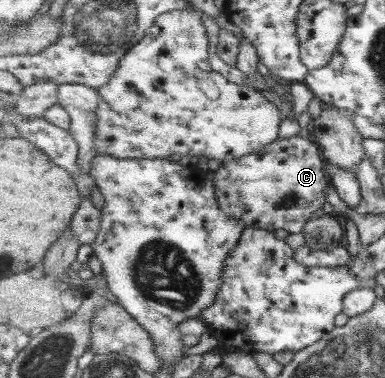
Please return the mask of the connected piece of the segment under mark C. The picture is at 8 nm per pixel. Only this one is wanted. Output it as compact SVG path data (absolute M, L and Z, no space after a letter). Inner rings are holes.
M295 135L294 137L286 139L277 139L275 142L272 142L271 145L265 145L261 150L254 153L255 154L249 154L243 158L237 158L237 160L231 162L226 161L221 164L222 167L219 167L213 172L214 185L216 186L216 195L219 199L220 209L231 218L241 219L247 227L253 226L272 232L283 229L290 233L303 233L305 225L311 220L311 218L313 218L313 214L315 214L317 210L321 210L323 204L328 201L328 195L325 194L325 190L328 190L328 187L331 185L331 179L329 179L326 165L327 161L323 158L322 149L312 137L305 139L301 138L299 135Z

